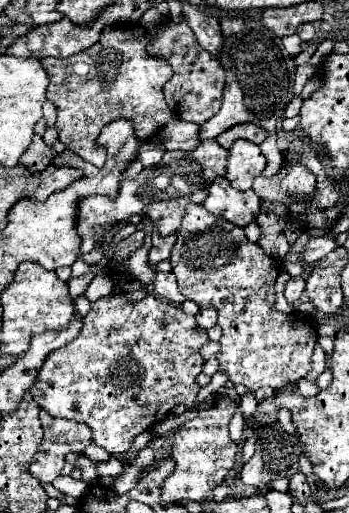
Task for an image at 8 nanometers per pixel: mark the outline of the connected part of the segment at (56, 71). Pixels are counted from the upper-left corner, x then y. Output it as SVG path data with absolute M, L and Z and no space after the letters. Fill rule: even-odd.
M124 25L124 27L106 27L100 41L92 47L66 57L66 59L42 59L44 69L50 75L50 85L47 88L47 99L50 99L57 108L56 131L58 139L72 149L82 159L94 163L96 167L102 167L106 161L106 149L96 145L96 139L104 125L116 121L116 119L128 119L134 123L134 131L140 131L140 141L156 135L168 119L172 119L172 111L168 111L164 97L162 97L162 85L172 77L172 67L168 61L158 59L146 51L152 35L142 25Z

